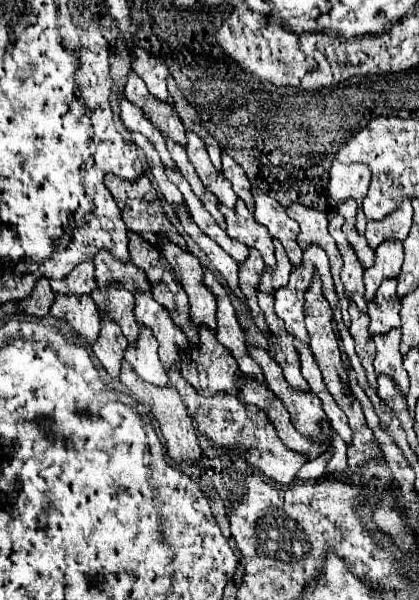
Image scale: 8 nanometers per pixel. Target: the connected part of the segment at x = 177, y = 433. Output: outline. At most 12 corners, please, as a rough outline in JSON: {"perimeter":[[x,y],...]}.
{"perimeter":[[121,366],[121,384],[149,404],[175,464],[201,464],[193,420],[175,388]]}

